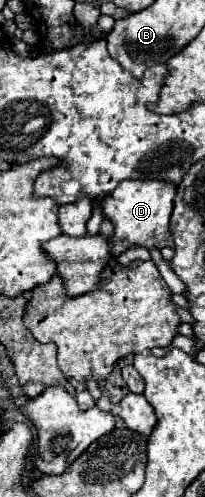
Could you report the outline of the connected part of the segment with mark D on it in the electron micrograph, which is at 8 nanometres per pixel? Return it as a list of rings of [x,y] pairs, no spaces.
[[[122,181],[110,195],[104,195],[100,207],[102,215],[114,225],[110,237],[110,253],[118,257],[130,245],[142,245],[146,249],[174,247],[170,233],[170,213],[176,187],[166,181]]]

